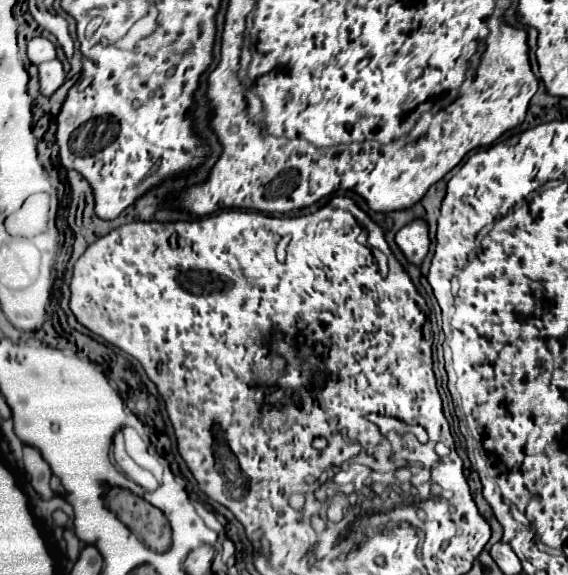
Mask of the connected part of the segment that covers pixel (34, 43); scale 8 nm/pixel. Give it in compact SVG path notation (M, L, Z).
M34 38L28 42L28 58L32 64L42 64L56 58L56 48L48 38Z

